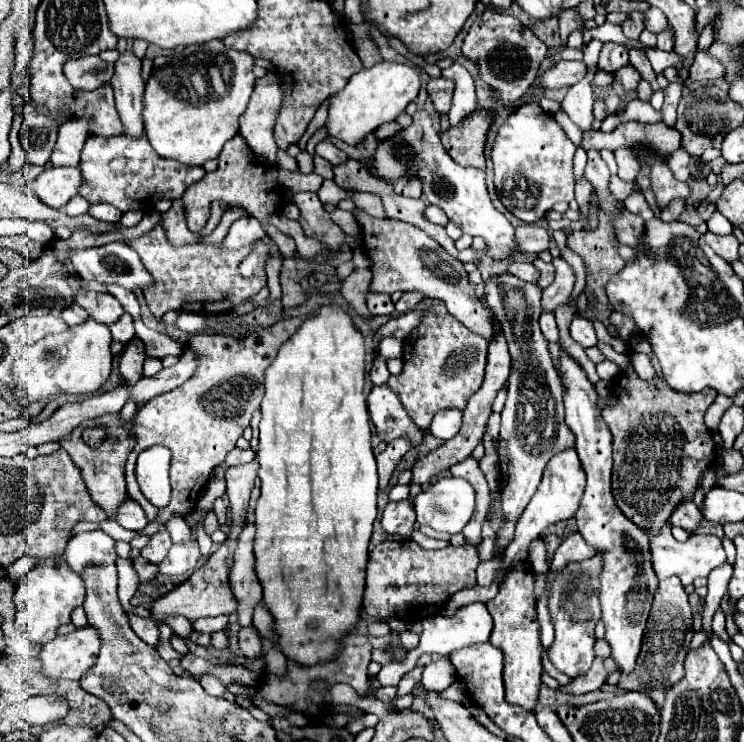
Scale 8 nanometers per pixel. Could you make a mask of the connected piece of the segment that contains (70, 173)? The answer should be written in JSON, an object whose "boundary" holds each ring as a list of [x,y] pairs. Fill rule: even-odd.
{"boundary":[[[46,168],[44,172],[40,172],[34,180],[26,182],[26,188],[46,206],[50,208],[62,208],[68,204],[68,200],[78,192],[78,184],[82,182],[80,170],[78,168]]]}

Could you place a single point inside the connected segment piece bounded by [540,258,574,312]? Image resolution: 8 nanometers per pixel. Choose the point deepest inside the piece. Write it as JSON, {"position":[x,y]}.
{"position":[556,294]}

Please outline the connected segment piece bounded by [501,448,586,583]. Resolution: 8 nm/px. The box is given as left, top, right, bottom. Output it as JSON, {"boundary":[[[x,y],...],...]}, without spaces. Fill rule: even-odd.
{"boundary":[[[562,450],[560,454],[554,454],[552,460],[548,462],[544,476],[542,476],[542,484],[536,490],[536,494],[532,496],[528,508],[524,510],[522,518],[517,521],[515,528],[515,536],[511,544],[507,547],[503,558],[503,567],[501,570],[501,583],[505,580],[512,569],[521,562],[524,562],[528,555],[528,546],[534,538],[538,538],[548,524],[560,522],[560,520],[568,520],[576,514],[578,506],[580,506],[580,498],[584,492],[584,484],[586,484],[586,474],[582,470],[580,458],[576,454],[576,450]]]}

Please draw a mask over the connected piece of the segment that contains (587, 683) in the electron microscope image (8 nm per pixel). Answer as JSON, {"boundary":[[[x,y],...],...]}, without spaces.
{"boundary":[[[596,658],[594,664],[592,664],[592,668],[590,668],[586,674],[574,678],[574,680],[572,680],[570,684],[566,684],[566,686],[560,686],[558,690],[560,690],[560,692],[566,692],[566,694],[586,694],[586,692],[598,690],[598,688],[604,684],[606,676],[608,676],[608,674],[606,674],[606,670],[604,670],[602,658]]]}

